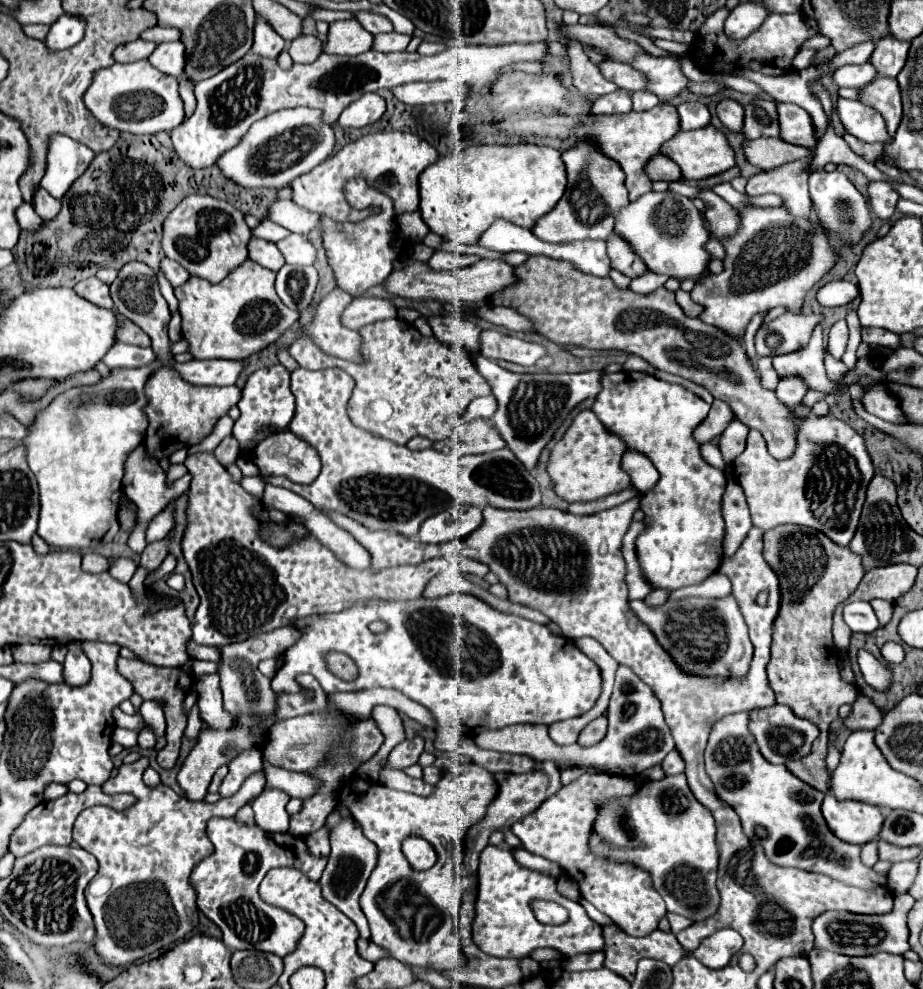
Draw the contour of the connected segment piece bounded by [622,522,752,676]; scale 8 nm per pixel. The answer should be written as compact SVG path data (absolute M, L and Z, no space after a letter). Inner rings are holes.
M632 522L630 532L624 536L624 548L622 548L626 568L628 568L626 582L630 588L631 610L634 610L648 624L658 642L663 648L668 648L668 653L684 672L698 676L706 676L706 674L708 676L710 674L742 676L744 672L748 672L748 664L752 660L752 642L748 638L748 626L738 608L738 602L730 594L732 584L728 576L714 572L700 584L678 588L672 592L670 600L666 600L658 608L652 608L644 602L644 598L652 592L652 586L644 578L644 572L636 556L636 538L644 530L646 530L646 522ZM684 596L692 596L692 598L684 598ZM698 596L704 596L704 598L698 598ZM708 598L716 598L716 600L708 600Z

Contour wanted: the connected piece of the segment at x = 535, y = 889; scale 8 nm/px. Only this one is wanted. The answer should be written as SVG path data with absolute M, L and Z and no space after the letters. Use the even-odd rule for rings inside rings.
M486 846L480 854L478 868L478 896L476 896L476 918L472 922L474 942L485 953L501 958L523 958L529 956L534 948L554 948L562 950L562 958L569 958L582 952L596 952L604 948L604 936L600 924L590 920L586 910L562 896L556 890L556 878L540 874L536 870L520 866L510 848ZM534 898L556 900L570 912L570 920L562 926L540 924L530 908Z

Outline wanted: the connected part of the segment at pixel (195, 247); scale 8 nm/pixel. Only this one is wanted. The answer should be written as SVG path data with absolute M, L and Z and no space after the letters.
M192 194L182 200L164 222L164 252L168 258L182 264L192 276L206 278L216 284L224 280L232 270L236 270L244 260L248 260L248 242L252 230L244 222L244 214L232 204Z

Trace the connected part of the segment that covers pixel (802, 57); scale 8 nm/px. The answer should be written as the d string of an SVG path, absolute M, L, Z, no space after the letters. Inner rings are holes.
M812 49L800 50L792 62L792 67L796 70L808 68L813 64L815 54L816 51Z

